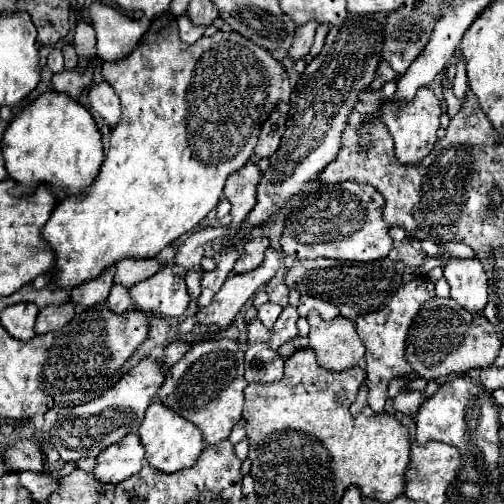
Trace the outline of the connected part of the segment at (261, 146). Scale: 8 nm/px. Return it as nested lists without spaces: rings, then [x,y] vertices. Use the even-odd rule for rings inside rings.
[[[281,102],[281,104],[277,104],[277,108],[269,114],[269,120],[265,120],[265,124],[263,124],[263,128],[261,128],[261,136],[259,136],[257,148],[255,148],[255,154],[257,154],[259,158],[267,158],[267,156],[271,156],[271,154],[277,150],[279,140],[281,140],[283,130],[285,130],[287,112],[289,112],[289,104],[287,104],[287,102]]]

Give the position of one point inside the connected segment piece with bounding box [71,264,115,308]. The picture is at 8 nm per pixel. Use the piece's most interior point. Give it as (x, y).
(94, 291)

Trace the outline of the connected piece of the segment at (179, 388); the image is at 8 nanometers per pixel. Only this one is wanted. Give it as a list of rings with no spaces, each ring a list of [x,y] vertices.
[[[213,338],[197,342],[177,364],[169,368],[169,376],[165,378],[165,384],[161,386],[161,392],[157,392],[157,400],[173,408],[179,416],[191,420],[195,426],[201,428],[207,444],[215,444],[219,440],[225,440],[233,426],[241,420],[243,412],[243,388],[247,386],[247,380],[243,378],[243,350],[239,348],[237,340],[231,338]]]

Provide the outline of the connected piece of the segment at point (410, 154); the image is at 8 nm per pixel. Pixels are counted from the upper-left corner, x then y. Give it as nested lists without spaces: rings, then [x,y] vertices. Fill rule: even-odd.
[[[421,88],[421,90],[417,90],[415,98],[409,104],[381,106],[381,122],[387,126],[387,130],[393,136],[395,156],[401,164],[419,164],[435,148],[437,130],[439,130],[439,116],[441,116],[439,104],[441,104],[439,98],[429,88]]]

